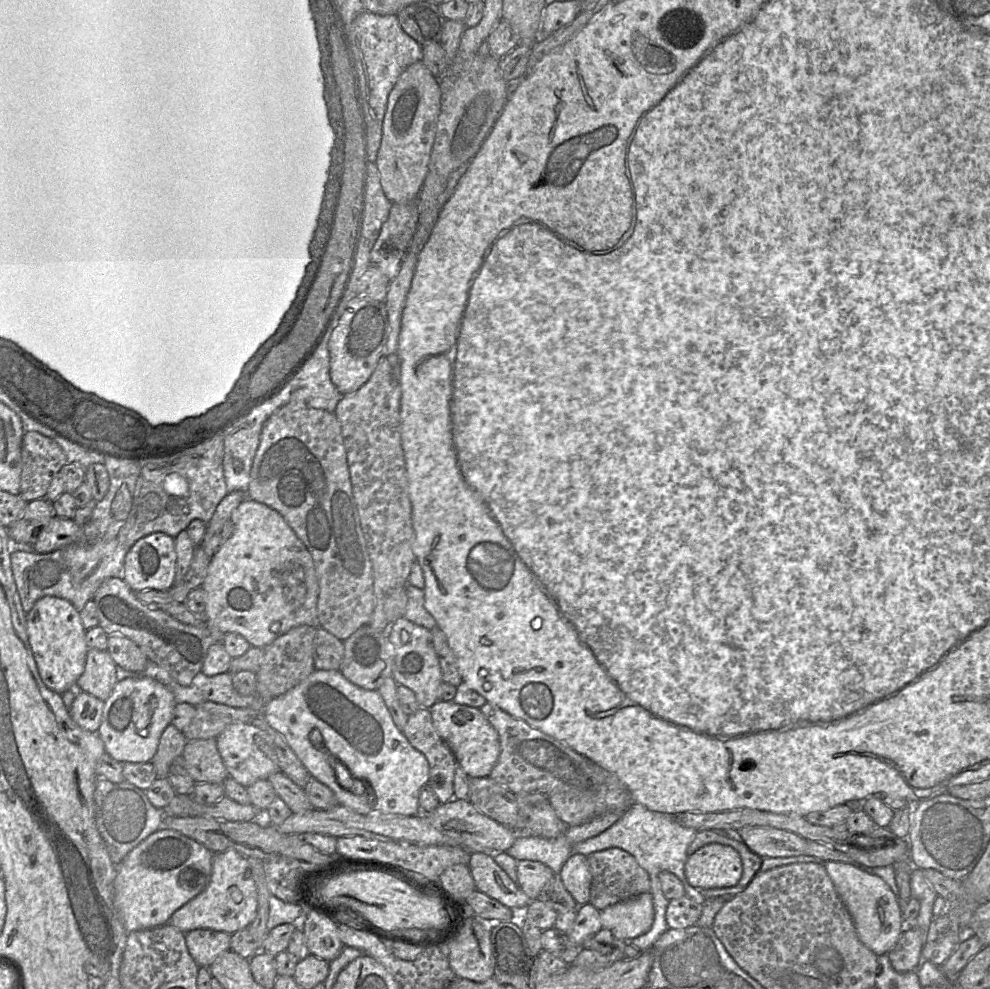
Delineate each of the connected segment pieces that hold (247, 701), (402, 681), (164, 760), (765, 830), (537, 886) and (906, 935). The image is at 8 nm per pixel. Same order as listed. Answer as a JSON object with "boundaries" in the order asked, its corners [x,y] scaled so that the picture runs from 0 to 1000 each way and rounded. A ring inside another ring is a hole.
{"boundaries":[[[[149,667],[143,681],[128,678],[117,672],[118,689],[139,683],[148,684],[167,693],[176,702],[179,712],[191,711],[200,713],[207,709],[214,709],[233,715],[247,716],[258,710],[258,703],[246,704],[237,698],[234,690],[235,681],[232,679],[208,684],[202,678],[191,694],[184,694],[166,675],[153,667]]],[[[408,624],[401,626],[393,634],[392,646],[398,653],[397,687],[402,692],[415,697],[426,716],[435,716],[441,709],[444,709],[444,694],[447,690],[443,666],[436,650],[435,637],[420,632]],[[407,637],[414,642],[412,650],[408,650],[405,646]]],[[[171,732],[163,743],[159,759],[152,769],[159,787],[169,787],[175,768],[185,762],[189,747],[178,735]]],[[[754,835],[745,842],[756,857],[769,867],[810,866],[816,851],[799,840],[778,835]]],[[[526,870],[522,873],[522,886],[525,898],[538,911],[543,909],[552,893],[564,885],[544,871]]],[[[913,937],[905,956],[897,963],[902,979],[908,984],[922,981],[933,958],[930,941],[926,937]]]]}

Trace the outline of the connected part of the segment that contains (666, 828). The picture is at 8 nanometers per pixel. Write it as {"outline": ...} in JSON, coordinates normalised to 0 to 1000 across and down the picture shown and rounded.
{"outline":[[[640,812],[617,836],[603,845],[582,852],[578,857],[578,863],[586,862],[591,866],[614,857],[627,857],[636,862],[656,884],[657,903],[660,906],[662,922],[660,935],[655,942],[635,951],[647,963],[656,962],[666,947],[676,939],[673,932],[673,920],[677,910],[669,902],[665,888],[666,883],[675,881],[682,884],[690,893],[694,907],[708,915],[713,911],[709,902],[698,896],[692,886],[692,873],[695,868],[694,859],[703,842],[704,840],[700,837],[687,834],[681,828],[681,824],[658,820],[648,813]]]}

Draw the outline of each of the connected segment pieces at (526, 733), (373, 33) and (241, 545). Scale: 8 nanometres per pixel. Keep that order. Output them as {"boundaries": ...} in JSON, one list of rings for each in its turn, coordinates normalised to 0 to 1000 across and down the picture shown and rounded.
{"boundaries":[[[[490,711],[484,717],[504,744],[506,759],[494,784],[496,788],[519,803],[548,802],[554,804],[554,808],[556,802],[564,801],[571,801],[581,806],[601,804],[601,794],[596,786],[598,768],[496,711]]],[[[366,11],[349,25],[359,58],[365,103],[371,126],[371,155],[379,165],[385,146],[386,125],[392,97],[403,77],[415,65],[426,60],[426,48],[405,28],[400,15],[383,15]]],[[[247,504],[235,517],[234,529],[234,540],[214,562],[203,593],[208,601],[208,626],[226,640],[244,642],[256,654],[268,654],[301,633],[322,634],[322,590],[317,568],[313,558],[287,524],[273,513]]]]}

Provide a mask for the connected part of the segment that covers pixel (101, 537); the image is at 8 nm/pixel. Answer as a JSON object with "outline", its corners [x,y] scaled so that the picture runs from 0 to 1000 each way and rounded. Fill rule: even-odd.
{"outline":[[[220,440],[169,463],[127,465],[105,462],[110,493],[84,532],[84,544],[49,559],[25,556],[11,560],[11,576],[25,620],[44,603],[69,607],[81,619],[107,585],[125,585],[126,563],[140,545],[157,538],[177,544],[195,526],[209,530],[230,498],[225,480],[225,457],[225,440]]]}

